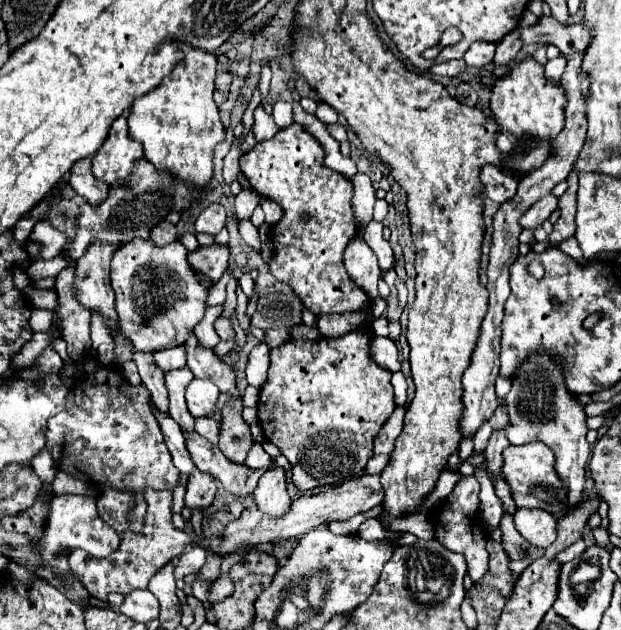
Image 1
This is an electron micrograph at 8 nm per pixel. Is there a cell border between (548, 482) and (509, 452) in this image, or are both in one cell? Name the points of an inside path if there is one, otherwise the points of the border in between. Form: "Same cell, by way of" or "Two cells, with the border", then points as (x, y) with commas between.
Same cell, by way of (528, 464)

